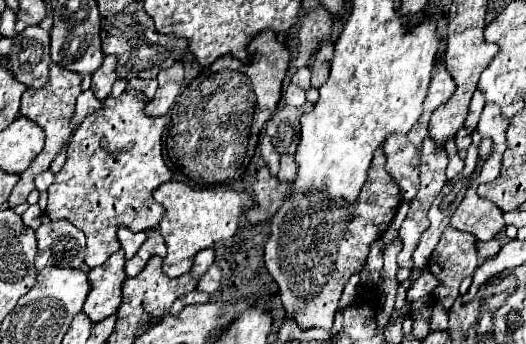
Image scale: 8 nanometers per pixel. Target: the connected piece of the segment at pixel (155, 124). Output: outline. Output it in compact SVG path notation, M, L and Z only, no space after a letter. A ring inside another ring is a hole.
M126 90L118 97L108 97L100 113L90 115L78 125L70 143L68 143L68 159L66 165L54 175L54 183L48 187L48 207L46 213L56 219L68 219L72 225L84 231L86 235L86 265L98 267L102 265L112 253L120 249L116 231L118 227L130 227L132 231L148 231L156 227L162 217L164 209L158 201L154 201L152 193L166 181L172 179L172 171L166 167L162 157L162 131L164 131L164 117L150 117L144 113L148 98L141 92Z

